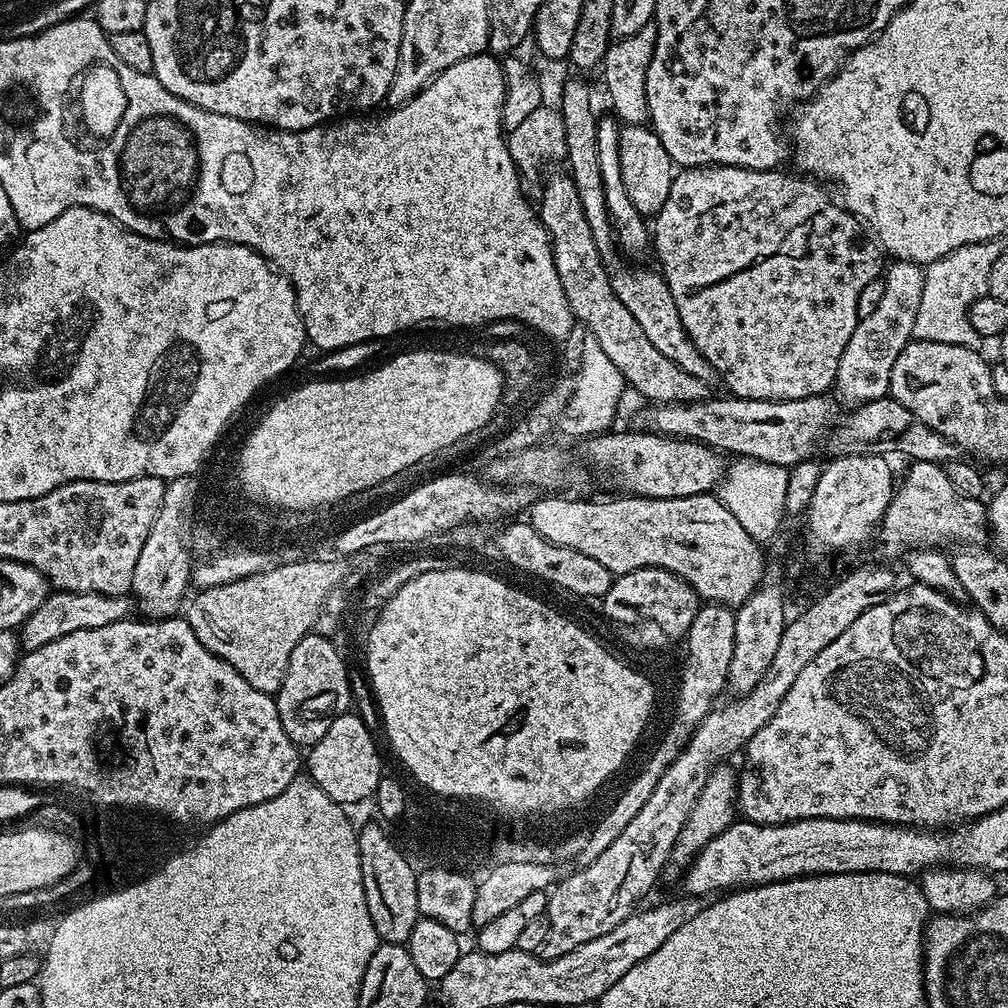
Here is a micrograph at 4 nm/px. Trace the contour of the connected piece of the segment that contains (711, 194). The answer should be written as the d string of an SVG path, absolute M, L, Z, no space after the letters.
M710 164L706 168L680 168L673 175L672 185L670 186L670 195L666 197L666 206L662 206L662 210L654 218L654 252L656 248L656 256L660 259L658 265L659 271L662 273L664 280L670 286L670 294L674 294L674 306L678 306L678 314L682 318L682 326L686 326L686 334L690 334L690 338L694 342L694 346L698 346L698 350L702 354L702 358L706 358L706 362L710 362L710 366L717 374L719 383L724 383L731 395L737 396L739 400L797 400L798 398L810 398L811 396L823 396L836 383L836 375L838 374L838 362L842 362L842 350L846 350L846 342L850 342L850 334L854 334L856 322L860 319L858 314L858 294L862 294L866 282L874 282L878 279L882 272L882 264L880 268L880 256L882 257L882 249L875 239L866 231L865 225L859 218L849 212L843 203L837 202L827 192L825 185L815 178L809 178L804 174L795 174L791 176L785 170L750 170L749 168L739 168L738 166L726 166L725 164Z

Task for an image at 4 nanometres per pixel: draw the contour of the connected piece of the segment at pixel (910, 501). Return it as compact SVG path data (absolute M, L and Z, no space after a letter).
M918 460L911 467L908 477L901 484L899 481L893 491L892 501L878 525L878 537L885 550L903 553L921 546L944 546L947 540L953 540L951 543L956 546L983 545L990 536L985 505L958 494L958 490L950 486L948 473L941 465Z

